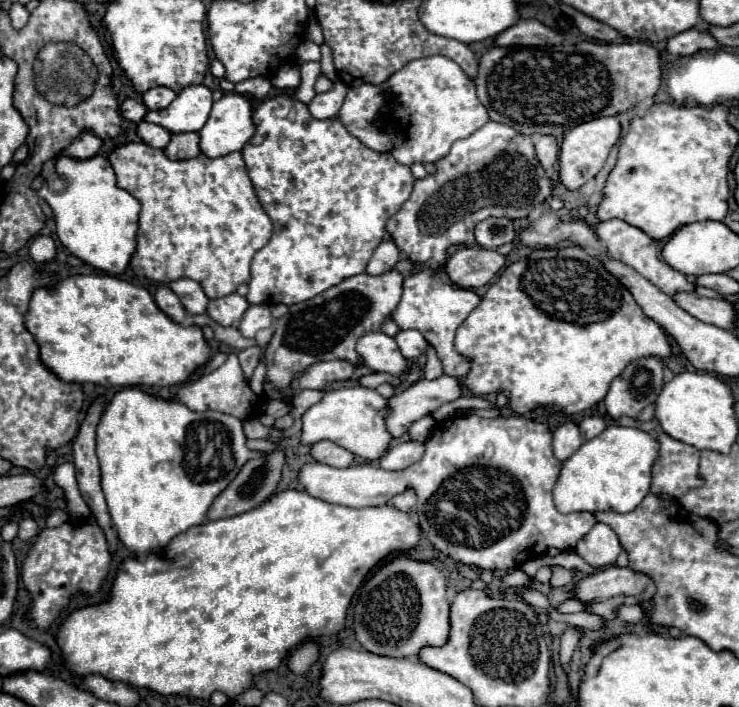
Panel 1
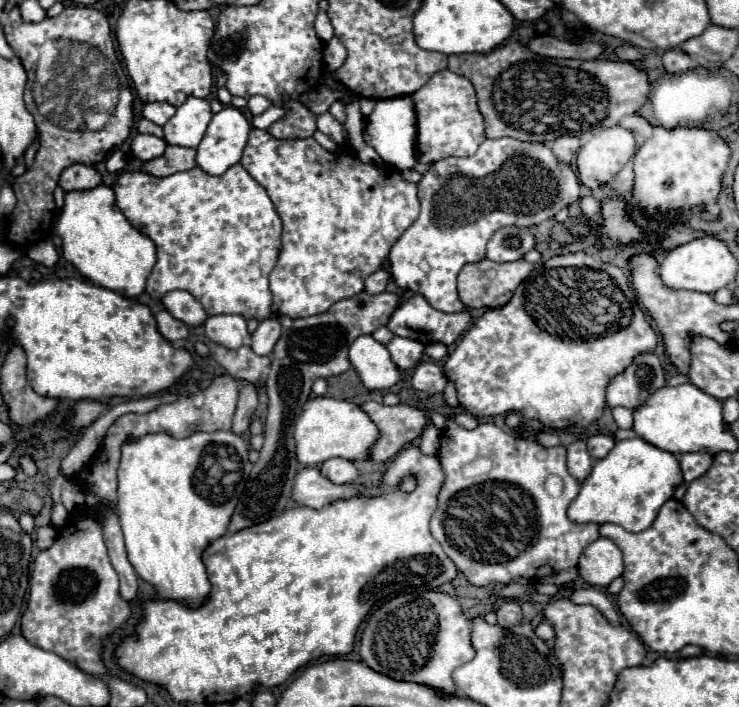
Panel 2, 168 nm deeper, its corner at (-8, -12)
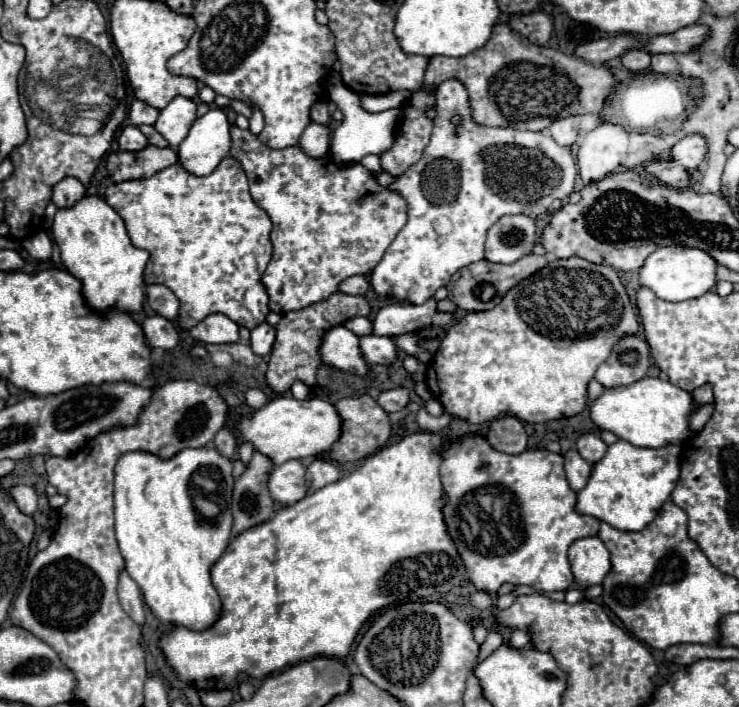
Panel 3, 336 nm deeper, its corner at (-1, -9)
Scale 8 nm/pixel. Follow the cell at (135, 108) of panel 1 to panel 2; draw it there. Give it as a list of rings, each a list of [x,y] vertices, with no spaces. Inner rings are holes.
[[[142,118],[142,120],[138,122],[138,132],[142,132],[142,134],[152,134],[152,136],[162,138],[162,128],[160,128],[158,124],[146,120],[146,118]]]

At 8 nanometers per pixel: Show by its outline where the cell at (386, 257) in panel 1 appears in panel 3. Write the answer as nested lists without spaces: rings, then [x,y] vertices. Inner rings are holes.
[[[353,275],[353,277],[347,277],[341,285],[339,285],[339,291],[343,293],[349,293],[349,295],[365,295],[369,289],[369,281],[365,275]]]

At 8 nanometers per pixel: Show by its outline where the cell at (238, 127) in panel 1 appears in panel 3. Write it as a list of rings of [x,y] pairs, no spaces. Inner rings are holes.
[[[211,107],[203,117],[195,119],[195,123],[189,129],[189,135],[177,147],[179,163],[193,175],[213,173],[213,169],[221,163],[221,159],[225,159],[229,155],[229,149],[231,149],[231,133],[229,131],[231,131],[231,123],[229,123],[227,115],[223,113],[223,109]]]

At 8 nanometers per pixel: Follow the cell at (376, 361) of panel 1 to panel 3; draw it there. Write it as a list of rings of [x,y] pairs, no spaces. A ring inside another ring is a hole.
[[[343,325],[333,327],[329,329],[329,333],[325,333],[325,341],[321,345],[321,357],[323,363],[327,365],[333,365],[359,377],[371,377],[371,365],[363,357],[359,337]]]

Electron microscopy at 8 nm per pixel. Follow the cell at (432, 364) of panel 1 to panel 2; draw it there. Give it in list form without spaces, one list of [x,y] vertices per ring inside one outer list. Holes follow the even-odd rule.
[[[426,344],[424,346],[426,354],[432,358],[432,360],[442,360],[446,354],[448,354],[448,348],[444,344]]]

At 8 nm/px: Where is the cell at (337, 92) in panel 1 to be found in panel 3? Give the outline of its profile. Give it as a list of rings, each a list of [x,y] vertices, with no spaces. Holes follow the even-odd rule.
[[[311,121],[307,125],[307,129],[303,131],[301,135],[301,149],[305,149],[305,153],[309,153],[311,157],[323,157],[327,155],[329,151],[329,125],[323,125],[323,123],[315,123]]]

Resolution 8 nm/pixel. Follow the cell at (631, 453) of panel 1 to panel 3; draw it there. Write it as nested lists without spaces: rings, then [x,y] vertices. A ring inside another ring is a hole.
[[[615,441],[609,445],[605,457],[593,465],[587,485],[577,493],[575,511],[597,517],[619,531],[645,529],[661,505],[669,499],[679,481],[681,447],[667,445],[661,449],[641,449],[629,441]]]

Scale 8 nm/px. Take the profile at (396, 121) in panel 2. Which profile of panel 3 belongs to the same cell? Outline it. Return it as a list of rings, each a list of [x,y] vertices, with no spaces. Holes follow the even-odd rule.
[[[337,71],[329,73],[325,89],[327,89],[327,99],[331,103],[335,103],[337,109],[343,113],[343,121],[333,131],[331,147],[329,147],[329,153],[331,153],[331,157],[333,157],[335,163],[357,163],[357,161],[361,161],[369,153],[381,155],[381,153],[385,153],[385,151],[389,151],[393,147],[393,143],[397,139],[397,125],[399,125],[401,115],[403,115],[403,111],[399,107],[397,109],[379,111],[379,113],[365,111],[361,107],[359,95],[353,93],[347,85],[343,85],[343,81],[341,81],[341,77],[339,77]]]

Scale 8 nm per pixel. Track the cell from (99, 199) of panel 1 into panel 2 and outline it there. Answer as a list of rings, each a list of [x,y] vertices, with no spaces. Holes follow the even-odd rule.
[[[100,184],[84,192],[68,192],[54,232],[62,238],[64,258],[92,284],[122,292],[126,298],[136,298],[144,292],[146,278],[156,264],[156,246],[116,208],[112,188]]]

